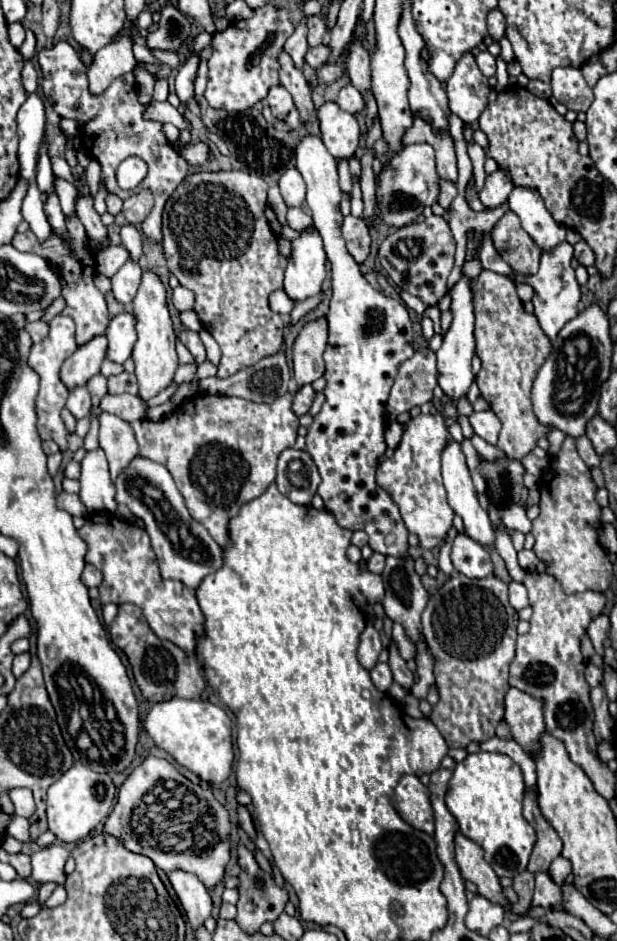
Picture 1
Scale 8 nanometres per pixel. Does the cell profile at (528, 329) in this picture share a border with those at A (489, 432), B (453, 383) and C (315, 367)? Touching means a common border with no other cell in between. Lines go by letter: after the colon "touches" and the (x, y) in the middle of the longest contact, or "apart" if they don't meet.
A: touches (500, 423)
B: touches (473, 311)
C: apart

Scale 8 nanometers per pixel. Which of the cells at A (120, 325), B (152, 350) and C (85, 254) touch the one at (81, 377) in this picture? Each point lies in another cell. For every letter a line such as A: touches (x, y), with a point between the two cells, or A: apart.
A: touches (107, 344)
B: apart
C: touches (91, 339)

